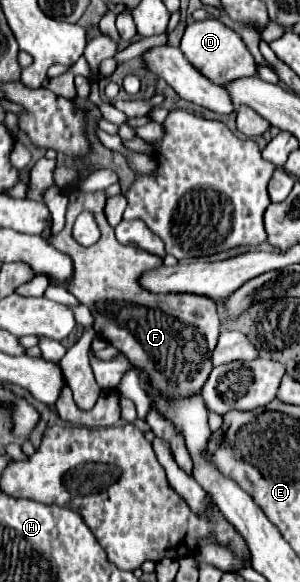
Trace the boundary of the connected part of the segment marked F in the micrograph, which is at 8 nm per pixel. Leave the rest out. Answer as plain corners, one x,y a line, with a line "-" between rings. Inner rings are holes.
72,188
68,192
68,198
70,202
66,210
66,226
60,234
50,238
50,244
74,260
74,280
66,284
66,288
80,300
80,304
90,308
94,316
94,330
98,332
98,336
102,336
120,352
124,352
134,368
142,368
142,372
146,372
148,376
148,386
152,386
166,400
180,400
180,398
200,394
212,372
212,350
216,348
216,340
220,334
220,318
216,312
216,302
200,294
154,294
142,288
140,276
144,272
160,268
162,258
146,250
140,250
138,246
124,246
116,240
114,228
110,228
110,224
104,218
104,202
106,202
104,192
86,194
86,192
80,192
78,188
-
82,210
92,212
100,228
100,240
88,248
80,246
72,238
74,220
78,214
82,214

